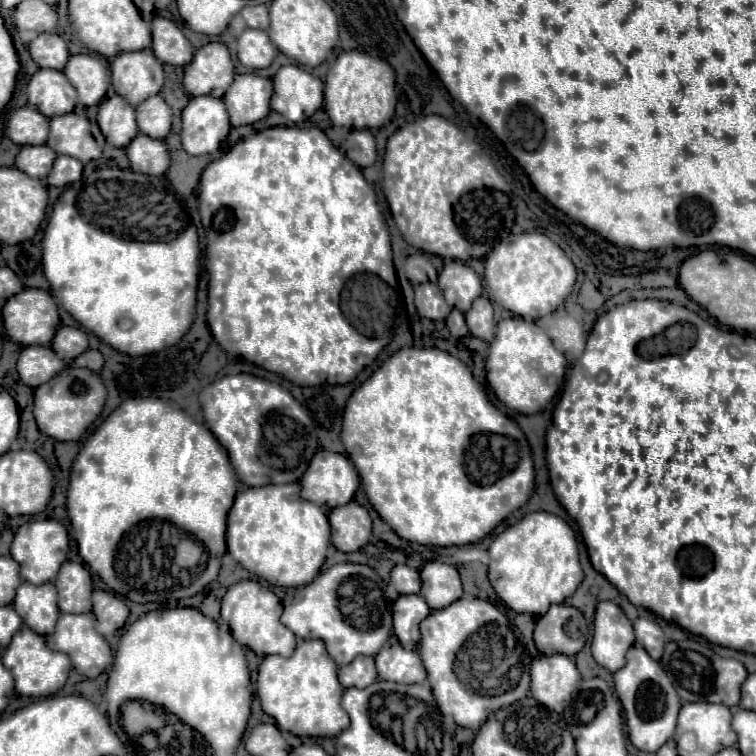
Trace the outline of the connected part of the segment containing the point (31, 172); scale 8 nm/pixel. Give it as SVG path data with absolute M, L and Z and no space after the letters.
M42 144L42 146L22 146L16 156L16 168L26 172L30 178L44 180L56 160L56 152Z

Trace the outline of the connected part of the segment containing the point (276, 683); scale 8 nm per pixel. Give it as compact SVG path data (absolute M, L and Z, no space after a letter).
M300 640L290 658L282 658L278 654L258 657L262 660L256 692L264 712L276 720L280 730L296 736L334 738L350 726L350 718L340 706L344 688L338 682L337 670L341 666L330 660L322 640Z

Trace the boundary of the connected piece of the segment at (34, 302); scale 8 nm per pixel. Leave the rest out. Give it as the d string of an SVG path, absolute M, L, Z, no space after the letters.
M26 288L18 296L12 296L2 310L6 334L20 346L50 346L60 318L54 298L36 288Z

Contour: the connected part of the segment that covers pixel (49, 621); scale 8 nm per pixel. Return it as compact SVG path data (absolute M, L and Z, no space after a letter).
M22 582L12 606L22 616L24 624L34 632L40 632L42 636L50 636L54 632L60 610L56 604L56 588L52 582L40 586Z

